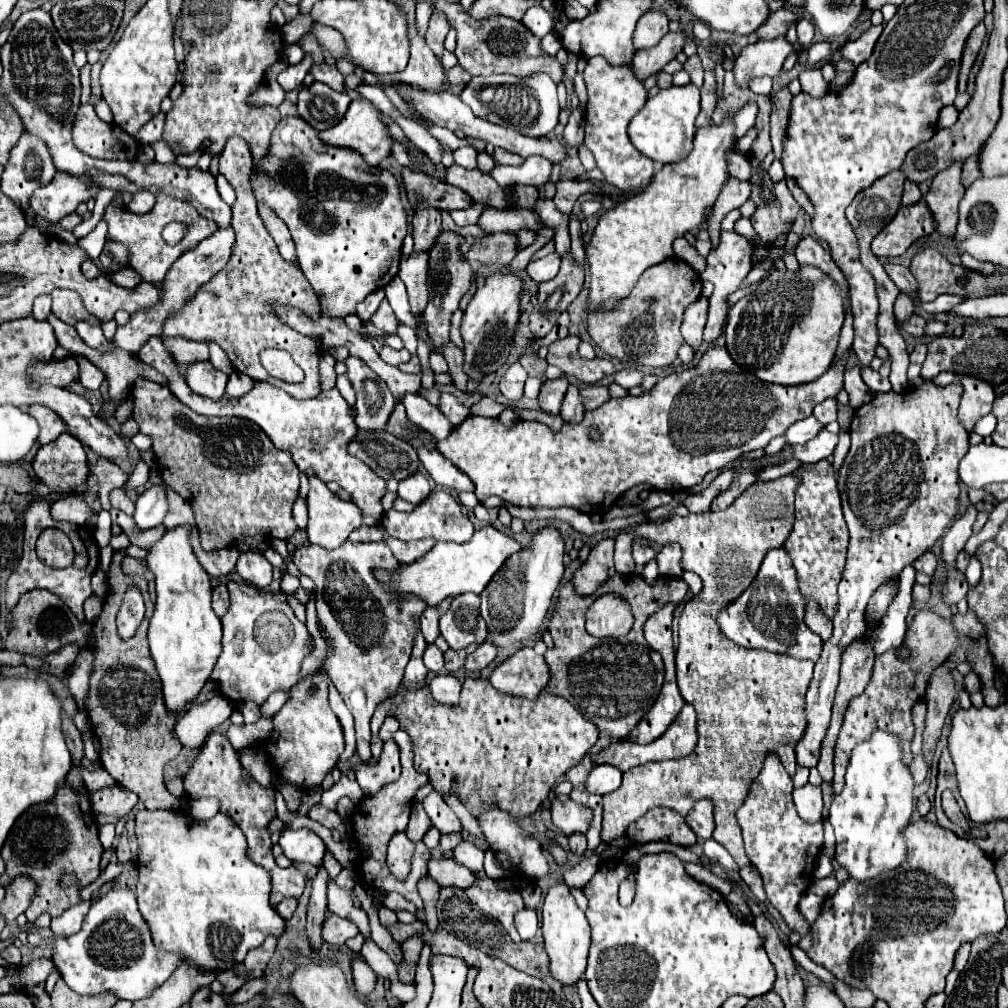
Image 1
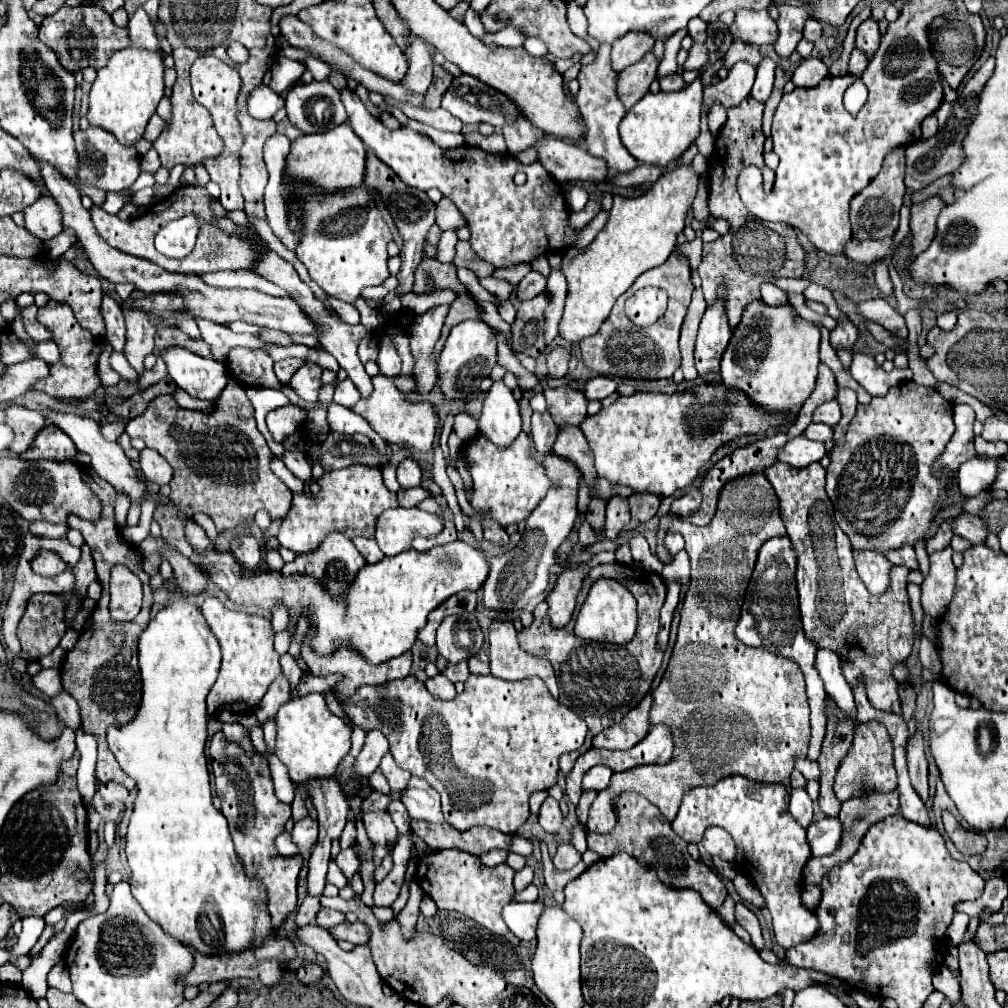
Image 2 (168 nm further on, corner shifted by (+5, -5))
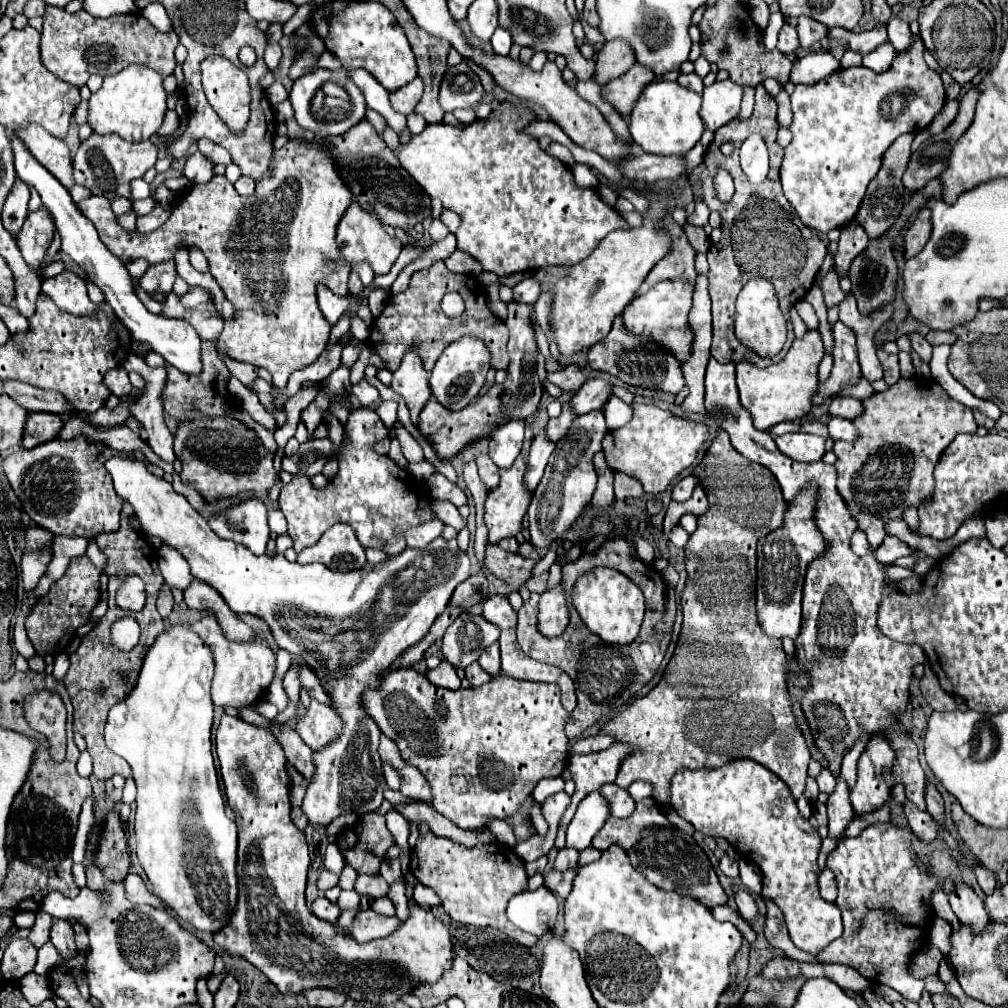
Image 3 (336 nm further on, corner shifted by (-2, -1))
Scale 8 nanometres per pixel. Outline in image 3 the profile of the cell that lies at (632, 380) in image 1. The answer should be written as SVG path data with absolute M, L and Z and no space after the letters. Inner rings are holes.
M591 377L583 383L583 387L573 395L571 405L577 415L601 409L611 397L611 385L601 377Z

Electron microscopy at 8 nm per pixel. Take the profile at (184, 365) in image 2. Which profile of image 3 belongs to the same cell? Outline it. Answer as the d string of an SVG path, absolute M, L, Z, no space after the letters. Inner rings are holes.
M11 133L11 147L13 147L13 157L15 157L17 177L37 189L37 193L43 199L43 205L49 209L49 213L55 219L57 231L63 239L61 251L67 253L87 273L87 277L105 293L105 301L113 307L119 321L129 329L131 337L137 341L149 343L155 353L159 353L169 365L177 367L179 371L183 371L187 375L199 375L203 371L203 361L201 361L201 339L195 333L195 329L187 321L169 319L169 317L153 315L151 311L147 311L147 307L139 301L139 297L133 291L133 283L131 283L129 271L125 269L123 261L117 259L101 243L93 223L79 211L77 203L69 195L69 191L45 167L41 167L41 163L37 163L37 159L33 159L33 155L29 155L29 149L25 147L25 143L21 143L21 139L17 139L15 133Z

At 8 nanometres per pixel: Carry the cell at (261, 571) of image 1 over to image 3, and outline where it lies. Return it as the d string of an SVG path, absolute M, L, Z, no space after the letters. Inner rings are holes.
M247 499L237 507L209 519L213 531L227 541L245 545L251 553L263 555L269 541L267 507L257 499Z

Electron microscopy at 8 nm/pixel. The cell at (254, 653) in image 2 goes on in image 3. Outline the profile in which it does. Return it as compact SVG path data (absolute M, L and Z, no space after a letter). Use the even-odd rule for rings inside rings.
M205 615L201 621L193 623L193 631L199 633L201 639L205 639L205 643L213 649L215 655L215 677L211 687L213 703L217 707L231 705L235 709L257 705L265 697L277 669L275 653L267 645L267 639L261 633L253 633L251 641L229 641L215 615Z

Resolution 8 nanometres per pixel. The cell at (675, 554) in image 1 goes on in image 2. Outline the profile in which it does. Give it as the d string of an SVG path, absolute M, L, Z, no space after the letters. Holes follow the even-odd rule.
M670 531L670 533L666 535L664 543L666 543L666 547L668 547L670 555L676 555L678 551L682 551L682 549L684 549L684 539L682 539L682 535L680 535L680 533L676 533L676 531Z

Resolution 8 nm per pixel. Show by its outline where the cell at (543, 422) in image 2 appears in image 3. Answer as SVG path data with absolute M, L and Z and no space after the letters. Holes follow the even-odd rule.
M541 429L531 443L529 467L527 467L527 473L525 473L525 485L527 485L529 491L535 491L535 487L539 485L543 471L545 471L545 465L547 465L547 459L553 453L553 447L555 447L555 443L549 441L547 435L545 435L545 429Z

